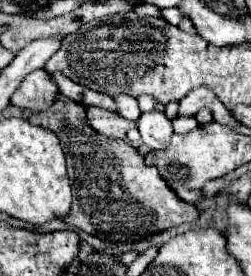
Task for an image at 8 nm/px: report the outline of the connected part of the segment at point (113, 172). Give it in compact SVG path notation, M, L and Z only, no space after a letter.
M58 96L48 112L32 114L32 126L52 130L64 148L72 184L72 208L64 218L72 228L104 242L140 242L152 234L194 222L200 210L180 200L160 178L156 166L146 166L144 156L124 140L112 140L94 132L86 120L86 108Z

